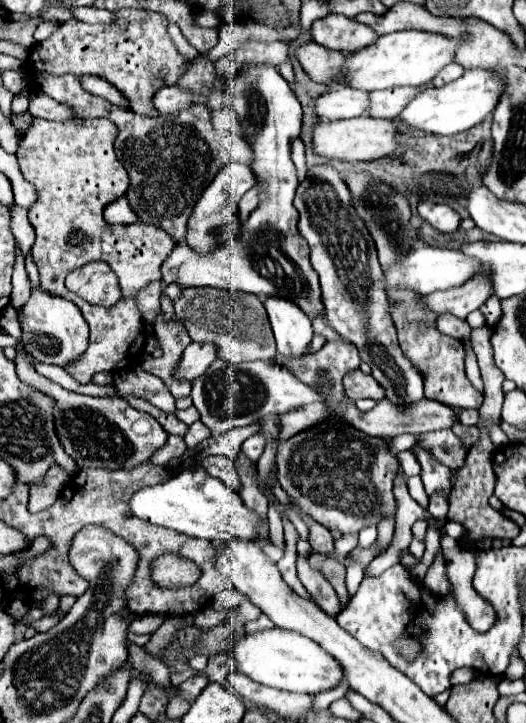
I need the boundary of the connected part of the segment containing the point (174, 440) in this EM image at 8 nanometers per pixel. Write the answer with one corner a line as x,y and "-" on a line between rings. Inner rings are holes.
169,436
167,446
159,448
159,452
155,452
155,456
151,456
149,462
165,466
165,464
169,464
171,458
181,458
185,454
185,450
187,450
187,446
185,446
181,436

